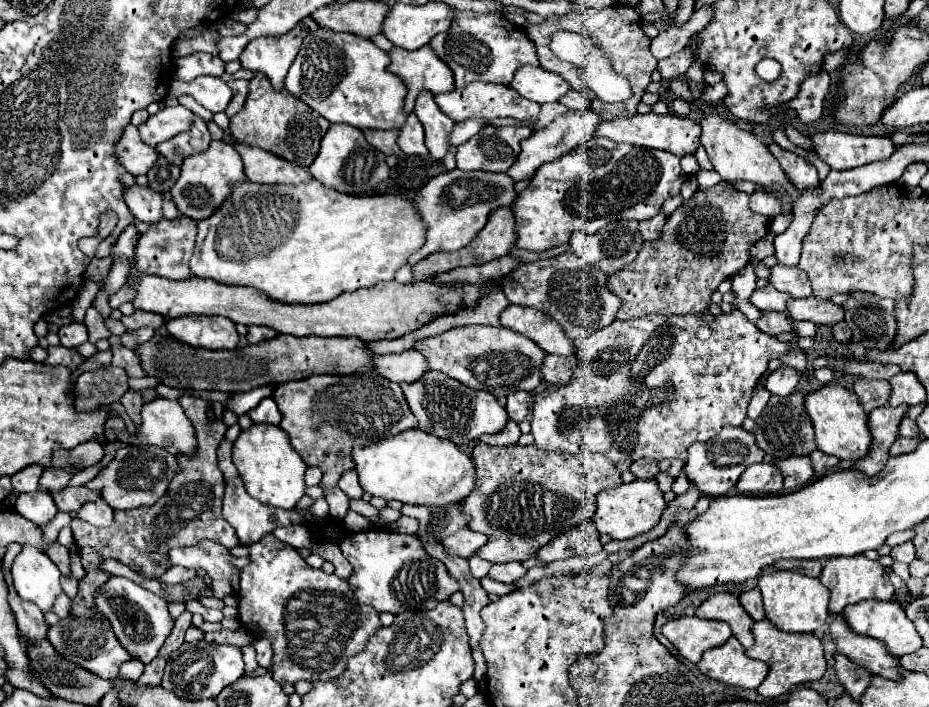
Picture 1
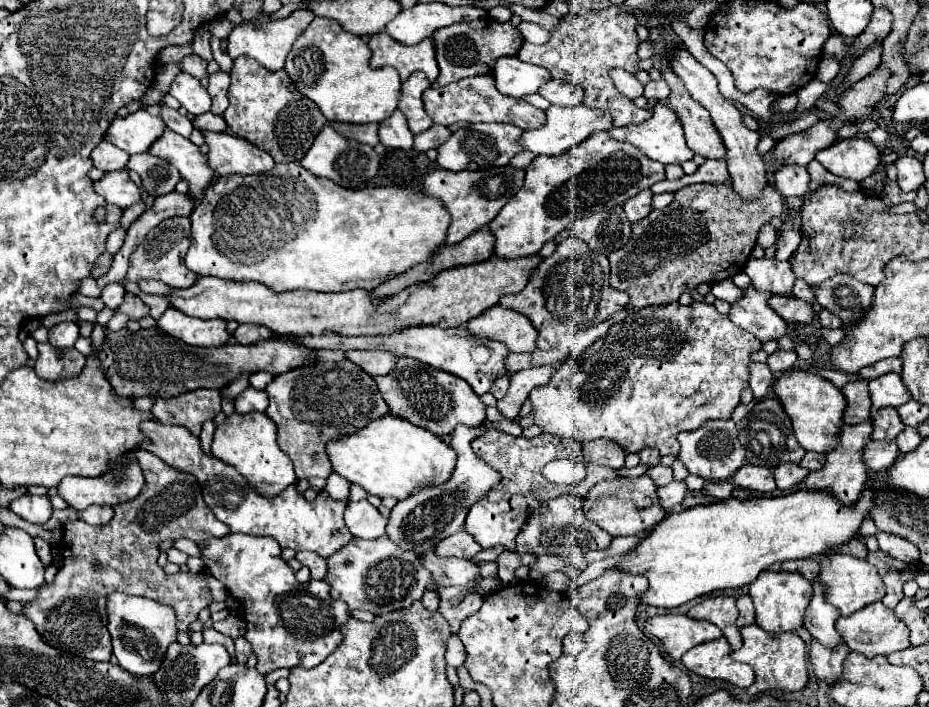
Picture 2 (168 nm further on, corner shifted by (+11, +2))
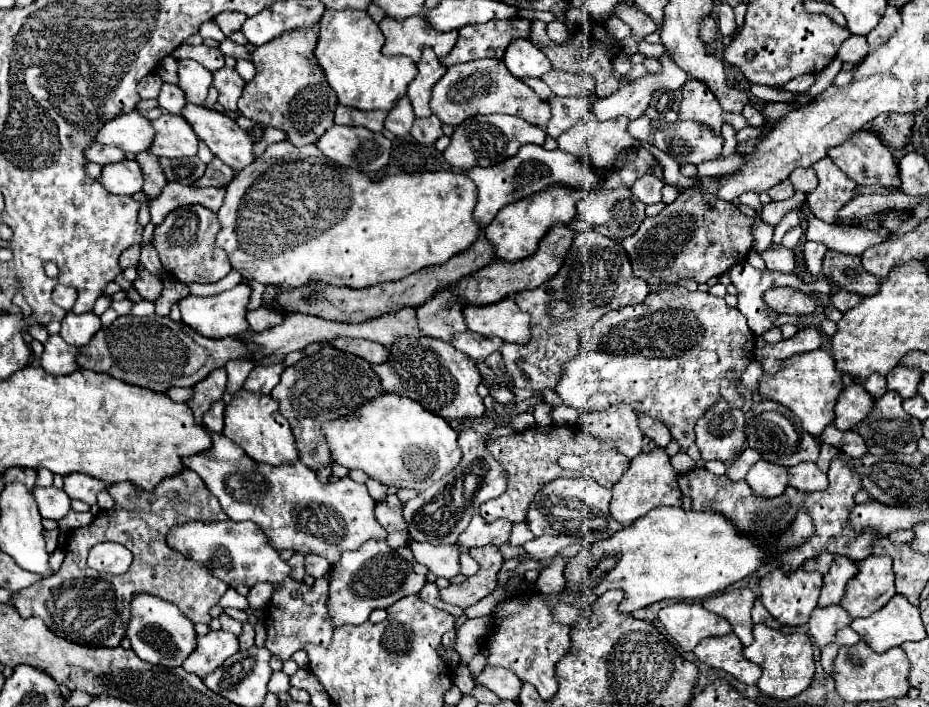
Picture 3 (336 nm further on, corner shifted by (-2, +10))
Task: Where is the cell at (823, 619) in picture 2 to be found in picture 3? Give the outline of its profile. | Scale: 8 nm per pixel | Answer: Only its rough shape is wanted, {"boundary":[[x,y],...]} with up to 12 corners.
{"boundary":[[835,554],[819,606],[839,604],[857,574],[855,560]]}

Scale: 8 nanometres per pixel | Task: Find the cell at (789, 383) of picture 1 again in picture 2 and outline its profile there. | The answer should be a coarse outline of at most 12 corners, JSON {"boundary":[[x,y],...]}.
{"boundary":[[778,350],[768,356],[774,376],[788,372],[796,362],[796,352]]}

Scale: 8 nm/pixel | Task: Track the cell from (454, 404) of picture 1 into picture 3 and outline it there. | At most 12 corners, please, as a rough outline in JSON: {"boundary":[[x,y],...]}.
{"boundary":[[399,338],[371,366],[385,392],[445,418],[485,414],[475,362]]}

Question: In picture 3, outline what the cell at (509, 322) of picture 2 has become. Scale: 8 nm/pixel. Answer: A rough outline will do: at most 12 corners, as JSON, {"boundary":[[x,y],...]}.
{"boundary":[[513,298],[465,306],[471,332],[517,344],[531,338],[529,314]]}

